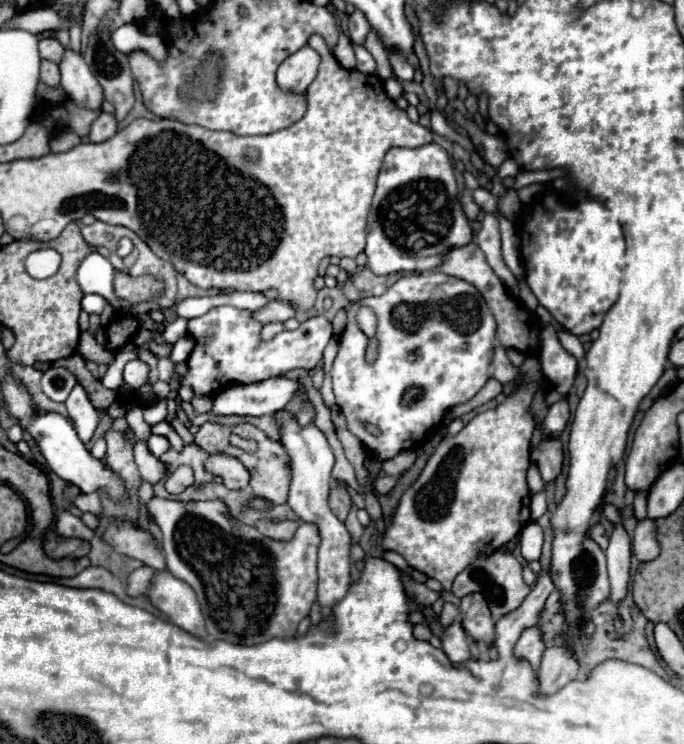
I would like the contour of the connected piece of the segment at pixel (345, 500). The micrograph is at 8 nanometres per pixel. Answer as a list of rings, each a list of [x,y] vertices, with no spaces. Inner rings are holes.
[[[334,484],[332,490],[330,490],[330,510],[334,512],[334,516],[336,516],[338,520],[344,522],[346,516],[348,516],[348,512],[350,512],[350,508],[352,508],[350,496],[346,494],[344,488],[338,488],[338,486]]]

